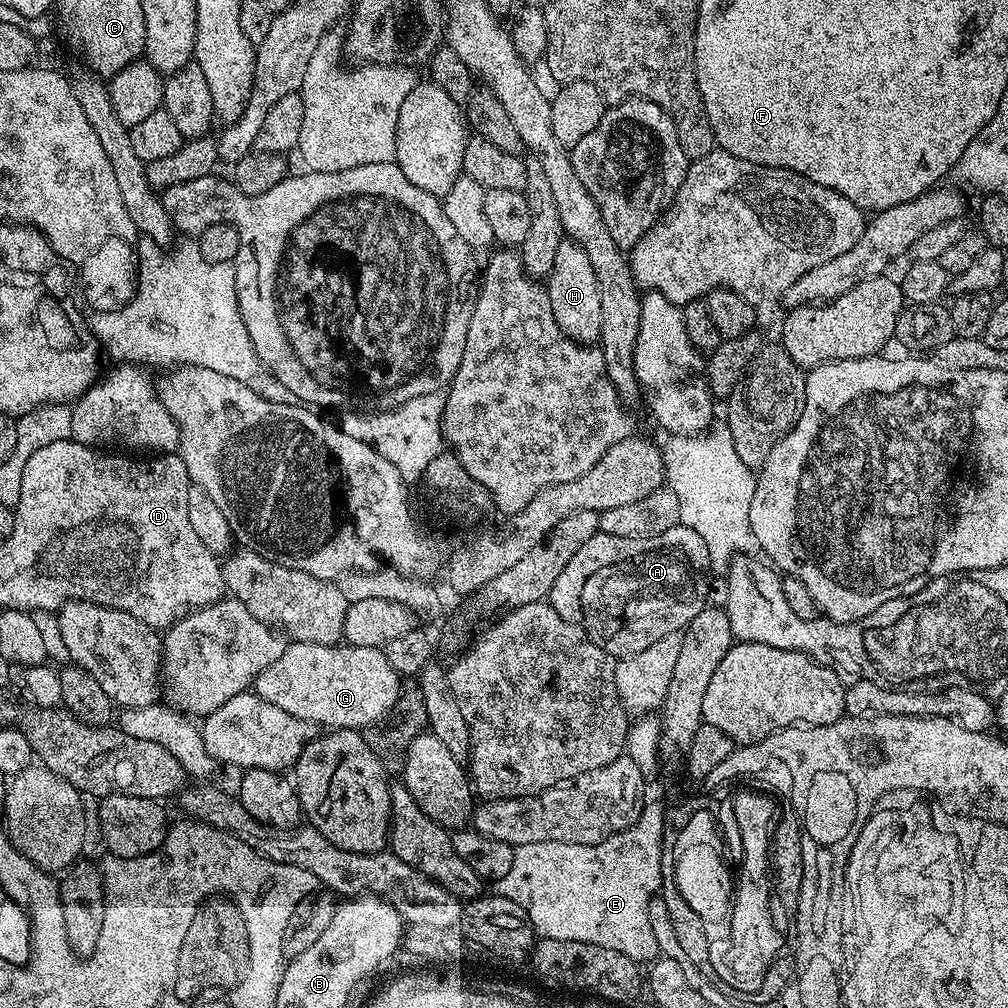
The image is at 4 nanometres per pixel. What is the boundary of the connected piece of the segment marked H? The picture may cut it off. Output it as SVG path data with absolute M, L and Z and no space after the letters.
M565 238L558 246L554 266L546 277L550 298L550 310L554 310L554 322L577 344L595 345L602 330L602 302L598 299L598 278L594 278L594 266L586 258L586 250Z

